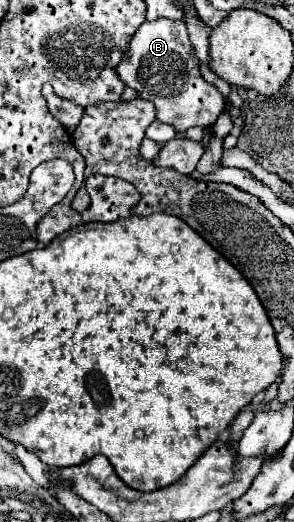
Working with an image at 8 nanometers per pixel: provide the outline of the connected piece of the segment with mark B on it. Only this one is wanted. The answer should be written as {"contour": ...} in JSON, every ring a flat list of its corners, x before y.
{"contour":[[165,18,143,22,137,34,133,34,129,50,115,70,129,88,137,90,141,98,155,104,157,120,173,126,177,134,191,126,211,126,225,108,225,98,219,90,207,84,199,74,199,60,189,40,185,22]]}

